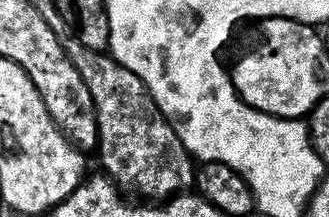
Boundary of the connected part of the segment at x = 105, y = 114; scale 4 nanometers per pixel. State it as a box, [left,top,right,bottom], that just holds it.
[55,29,194,197]

